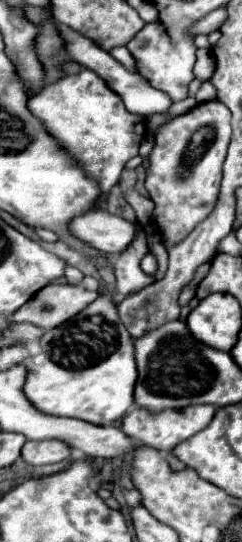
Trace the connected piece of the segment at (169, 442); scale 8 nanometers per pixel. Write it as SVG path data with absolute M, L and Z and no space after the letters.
M135 406L121 420L121 430L145 446L157 450L173 450L179 442L203 430L213 420L213 416L215 416L215 406L189 406L189 410L165 410L165 414L149 414L149 410L141 410L139 406Z

